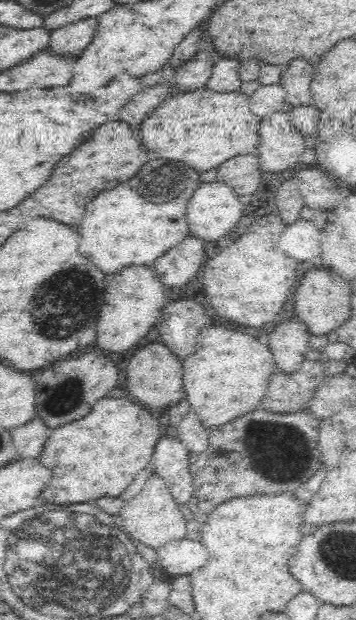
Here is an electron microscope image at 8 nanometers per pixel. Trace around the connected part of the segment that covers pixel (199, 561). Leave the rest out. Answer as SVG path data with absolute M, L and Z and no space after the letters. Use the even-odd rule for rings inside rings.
M199 539L172 540L157 550L157 564L169 575L190 575L206 565L208 551Z

